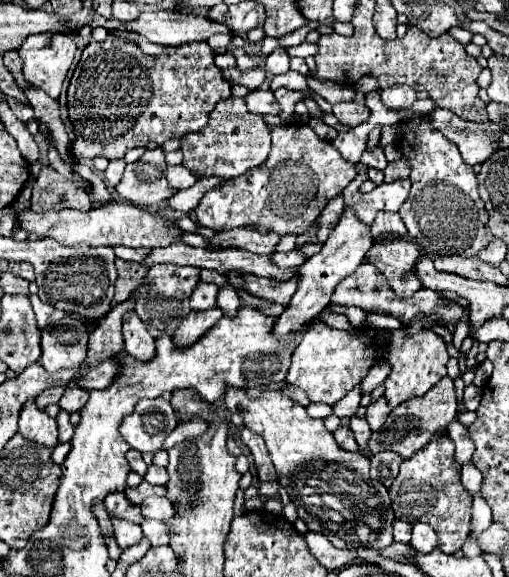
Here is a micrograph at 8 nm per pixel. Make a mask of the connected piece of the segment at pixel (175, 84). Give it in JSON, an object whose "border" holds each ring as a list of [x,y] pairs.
{"border":[[[113,35],[101,43],[91,41],[81,53],[67,91],[67,111],[75,135],[71,153],[75,159],[123,159],[123,155],[133,147],[147,147],[151,141],[163,145],[169,139],[183,139],[189,133],[201,131],[215,103],[229,95],[231,85],[221,77],[219,67],[215,67],[213,51],[205,41],[193,41],[189,45],[169,49],[155,59],[147,57],[135,43]]]}

